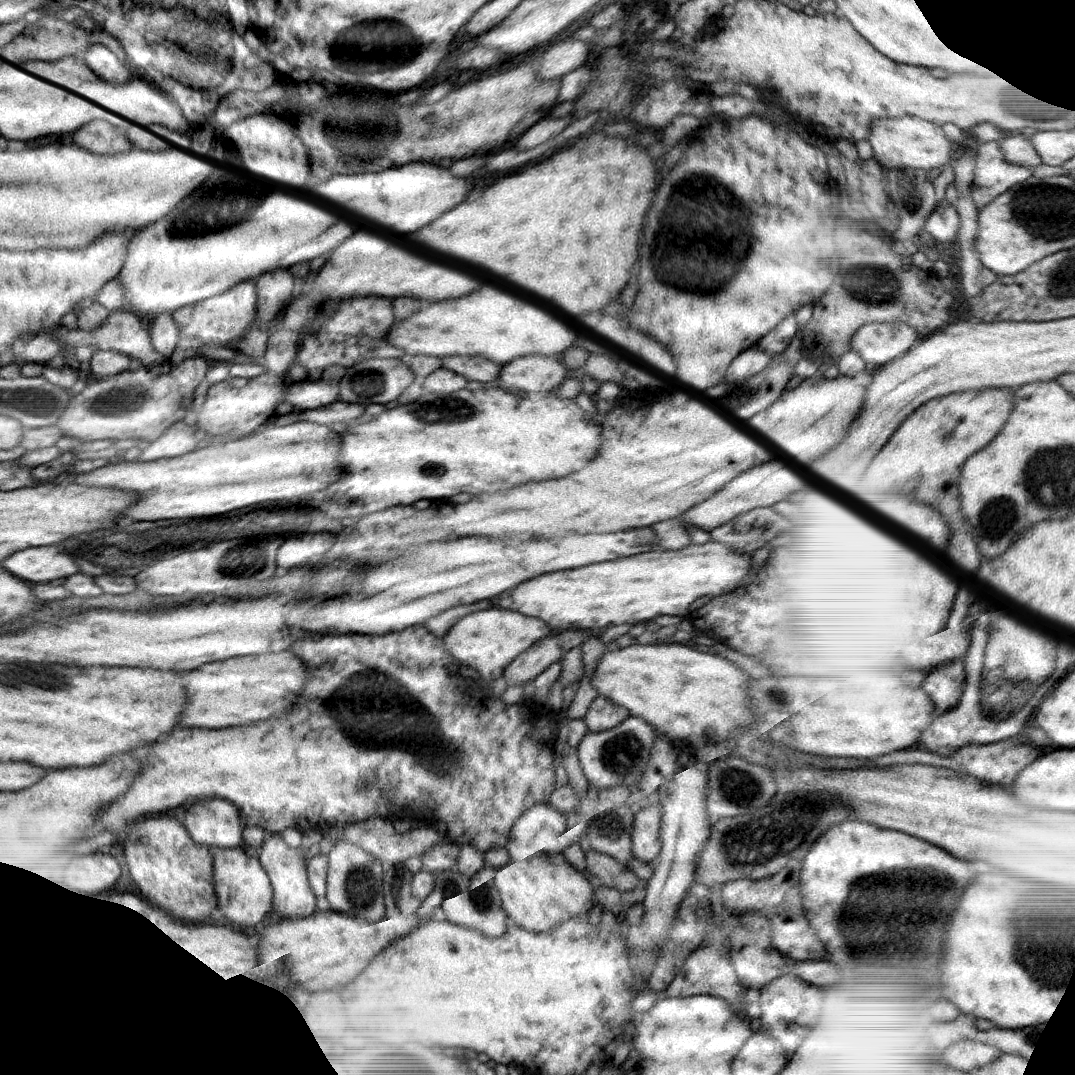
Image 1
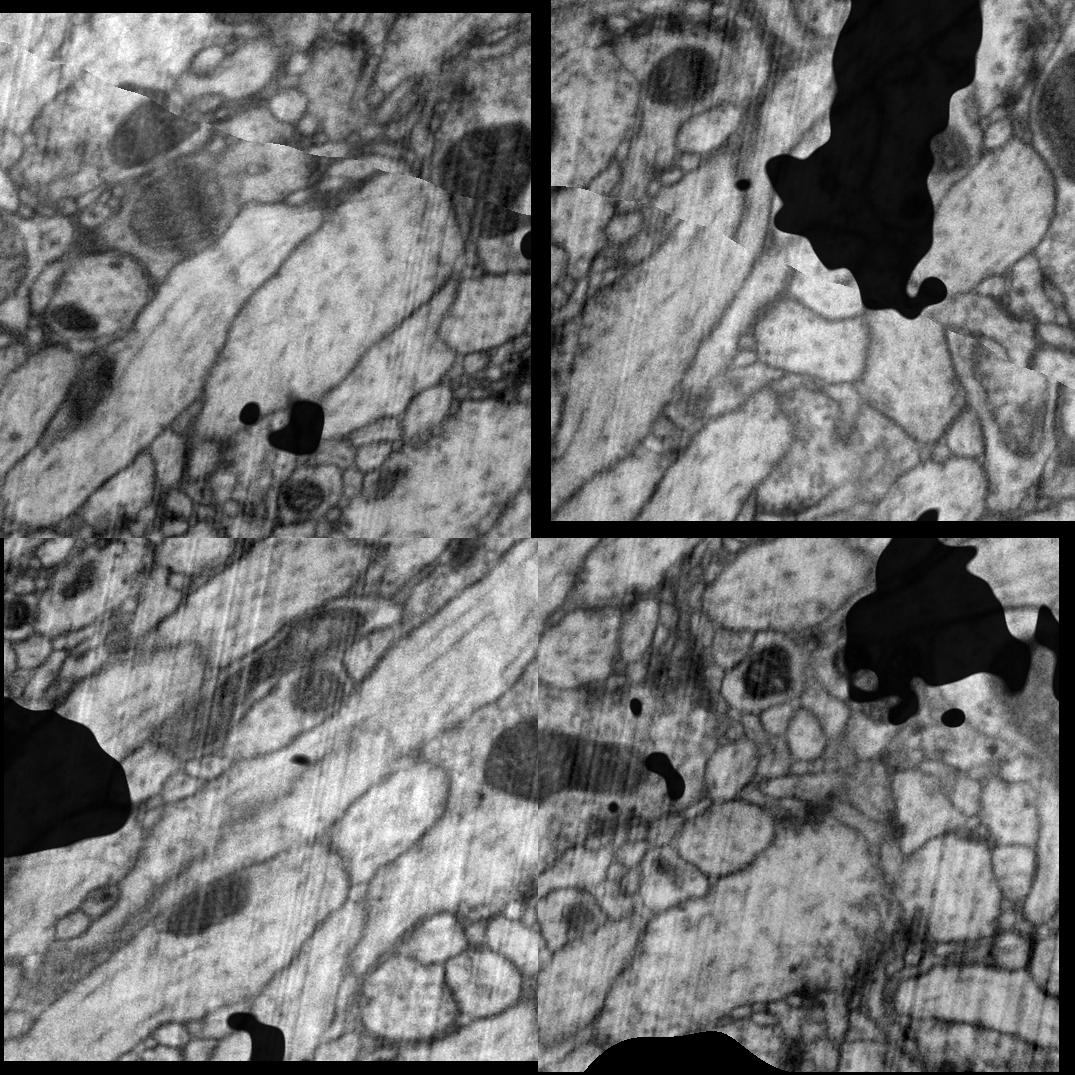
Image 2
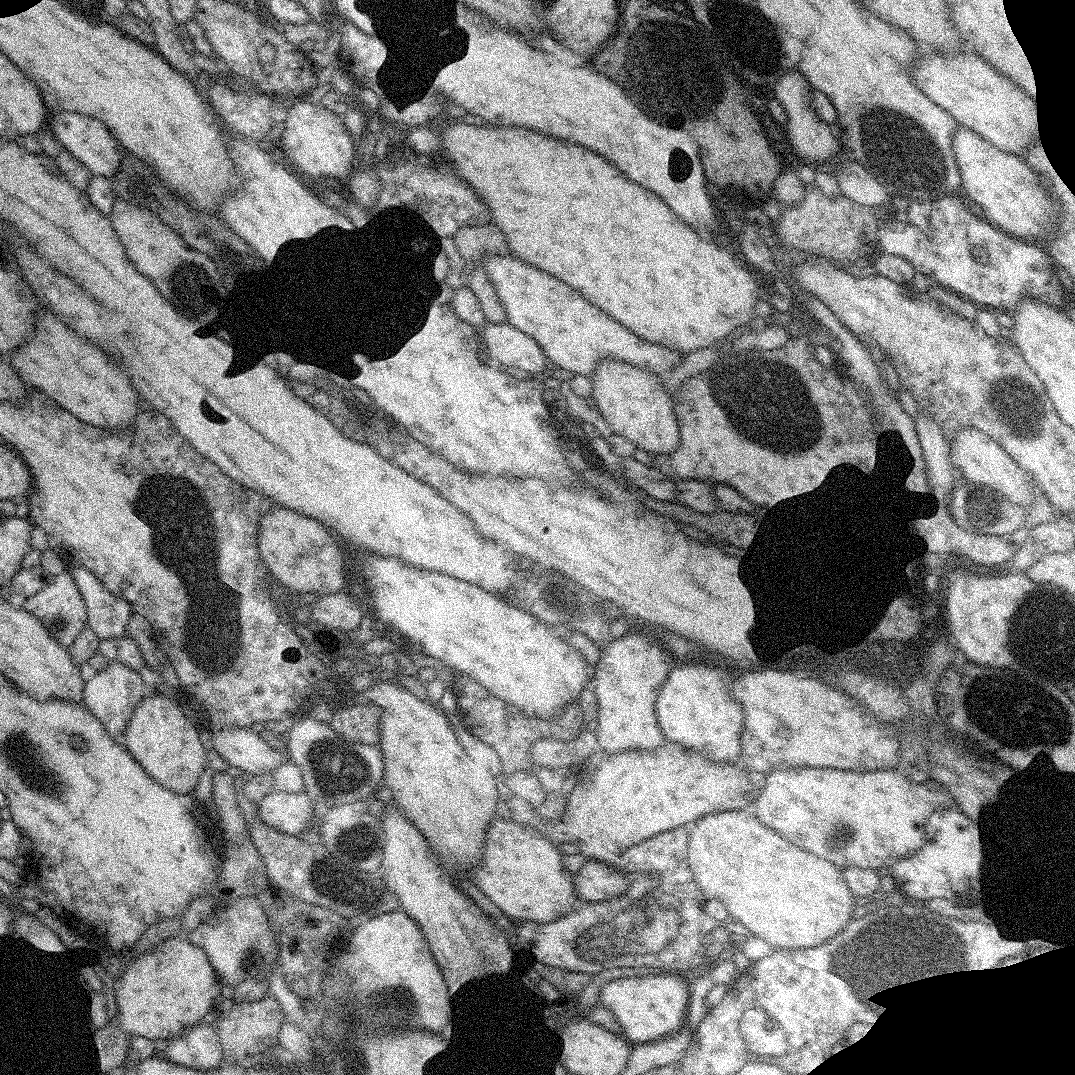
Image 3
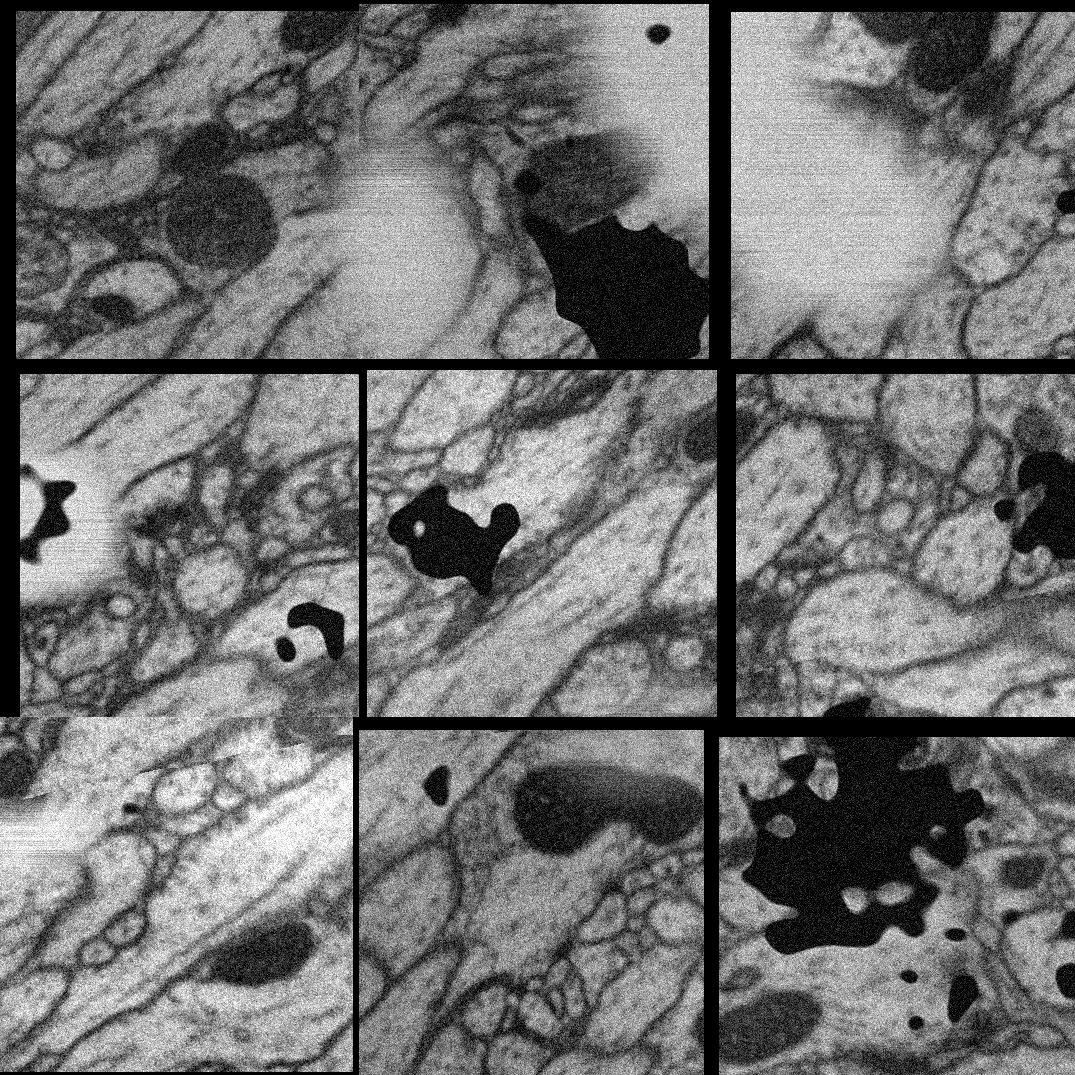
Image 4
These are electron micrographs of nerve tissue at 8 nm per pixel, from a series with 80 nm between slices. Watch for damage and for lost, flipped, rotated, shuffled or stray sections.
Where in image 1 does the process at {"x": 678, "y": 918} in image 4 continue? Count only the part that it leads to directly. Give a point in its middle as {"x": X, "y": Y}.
{"x": 472, "y": 898}

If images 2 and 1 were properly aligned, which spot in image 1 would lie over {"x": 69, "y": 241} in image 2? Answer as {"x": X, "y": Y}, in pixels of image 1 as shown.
{"x": 263, "y": 86}

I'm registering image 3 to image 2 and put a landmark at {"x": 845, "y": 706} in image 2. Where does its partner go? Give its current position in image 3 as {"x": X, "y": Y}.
{"x": 319, "y": 847}

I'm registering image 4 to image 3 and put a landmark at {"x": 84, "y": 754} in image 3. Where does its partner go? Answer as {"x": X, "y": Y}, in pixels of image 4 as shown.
{"x": 760, "y": 975}

